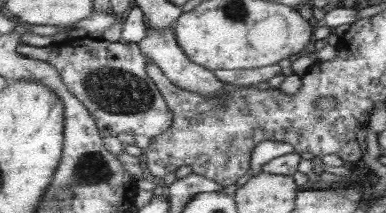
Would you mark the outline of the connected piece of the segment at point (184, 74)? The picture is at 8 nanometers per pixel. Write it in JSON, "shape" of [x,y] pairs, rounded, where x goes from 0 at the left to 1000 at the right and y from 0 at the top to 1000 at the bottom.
{"shape":[[[456,122],[425,141],[425,150],[415,150],[415,141],[386,141],[381,169],[360,211],[389,286],[399,286],[472,418],[521,437],[539,460],[573,455],[575,437],[580,437],[580,418],[585,418],[585,390],[580,380],[570,380],[570,366],[560,362],[560,347],[549,329],[534,324],[487,272],[487,258],[474,239],[474,221],[459,192]]]}

